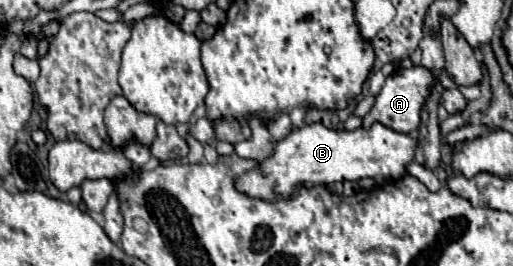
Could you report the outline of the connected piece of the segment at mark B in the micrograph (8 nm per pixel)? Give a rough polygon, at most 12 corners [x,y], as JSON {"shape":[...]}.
{"shape":[[293,128],[235,176],[249,198],[375,178],[395,182],[415,140],[371,130]]}

